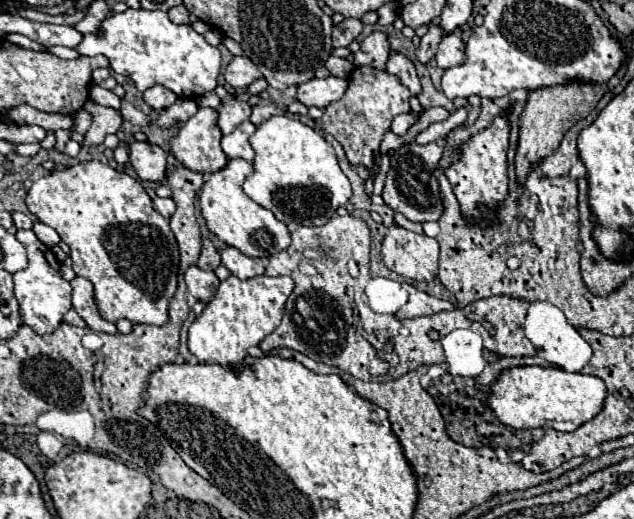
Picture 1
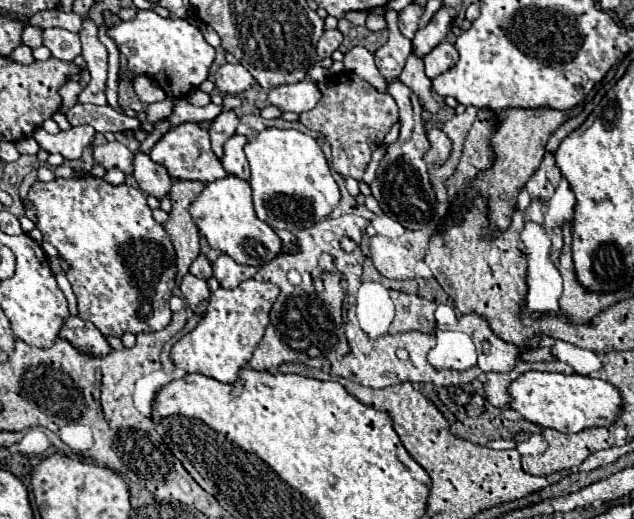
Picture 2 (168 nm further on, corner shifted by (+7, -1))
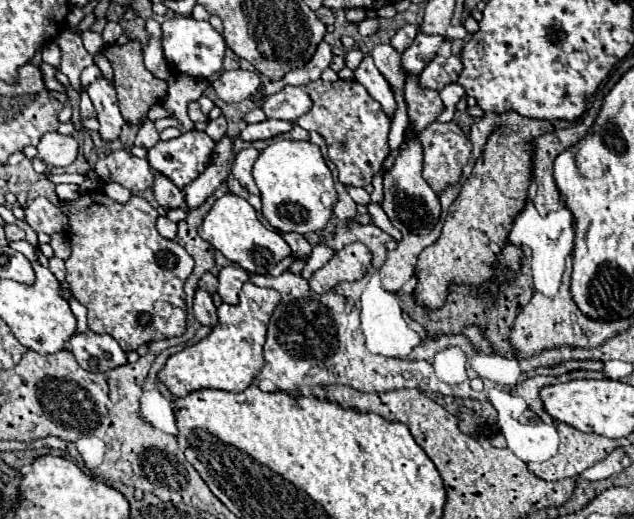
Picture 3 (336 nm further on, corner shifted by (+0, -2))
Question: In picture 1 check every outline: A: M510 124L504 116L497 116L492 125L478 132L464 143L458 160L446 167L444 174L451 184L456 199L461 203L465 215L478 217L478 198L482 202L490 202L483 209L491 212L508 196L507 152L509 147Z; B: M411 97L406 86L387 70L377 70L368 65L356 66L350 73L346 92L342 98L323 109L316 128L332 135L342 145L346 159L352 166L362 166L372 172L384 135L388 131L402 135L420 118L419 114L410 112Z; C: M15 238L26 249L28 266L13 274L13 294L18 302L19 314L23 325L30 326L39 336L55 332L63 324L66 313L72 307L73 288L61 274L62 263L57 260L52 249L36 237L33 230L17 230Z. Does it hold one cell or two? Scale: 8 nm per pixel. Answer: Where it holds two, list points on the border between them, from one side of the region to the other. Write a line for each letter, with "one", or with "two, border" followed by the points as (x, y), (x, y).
A: one
B: two, border (409, 112), (396, 115), (391, 121), (390, 130)
C: one

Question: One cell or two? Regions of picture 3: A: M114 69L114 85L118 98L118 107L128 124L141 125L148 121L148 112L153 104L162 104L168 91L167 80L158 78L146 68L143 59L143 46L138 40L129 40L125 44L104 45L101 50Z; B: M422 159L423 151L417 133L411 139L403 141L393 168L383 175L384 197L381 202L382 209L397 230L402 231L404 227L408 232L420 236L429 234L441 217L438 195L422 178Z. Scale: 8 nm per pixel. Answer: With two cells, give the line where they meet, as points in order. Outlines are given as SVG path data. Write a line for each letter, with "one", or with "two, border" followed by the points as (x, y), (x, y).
A: one
B: one

